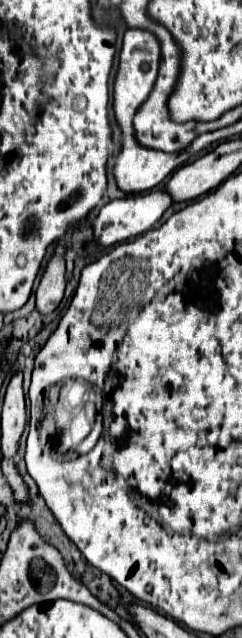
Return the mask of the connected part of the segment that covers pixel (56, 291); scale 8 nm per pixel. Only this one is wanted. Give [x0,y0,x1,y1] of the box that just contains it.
[36,249,66,315]

